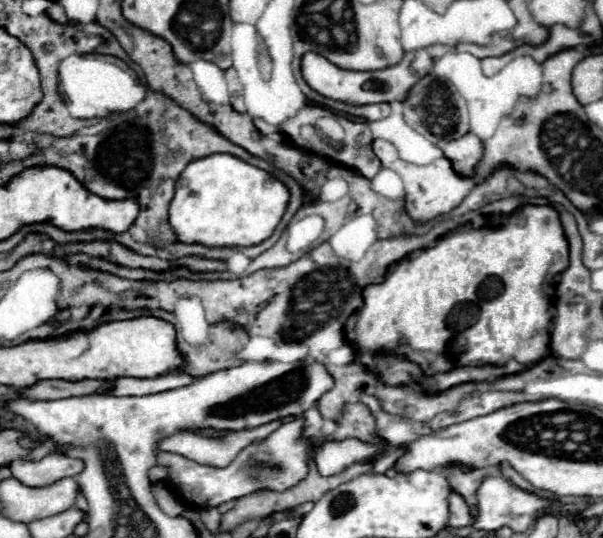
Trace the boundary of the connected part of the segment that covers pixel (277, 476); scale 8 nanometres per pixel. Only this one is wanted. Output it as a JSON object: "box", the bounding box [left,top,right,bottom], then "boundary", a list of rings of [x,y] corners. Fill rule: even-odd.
{"box":[156,417,314,507],"boundary":[[[298,417],[294,421],[286,421],[282,423],[276,431],[272,431],[266,439],[262,441],[256,441],[252,445],[248,445],[246,449],[242,449],[238,453],[238,457],[228,465],[228,467],[214,467],[214,465],[200,465],[196,461],[190,461],[182,455],[172,455],[172,453],[166,453],[166,451],[160,451],[156,449],[156,463],[158,465],[164,465],[168,469],[168,483],[172,485],[174,491],[178,491],[178,497],[190,505],[190,507],[218,507],[220,503],[224,501],[232,501],[232,499],[238,499],[238,497],[244,497],[244,495],[250,495],[250,493],[256,493],[256,491],[262,491],[262,489],[272,489],[272,491],[286,491],[294,485],[298,485],[300,481],[304,481],[308,477],[308,471],[310,471],[310,453],[314,449],[314,441],[304,437],[302,435],[302,427],[304,427],[304,419]]]}

